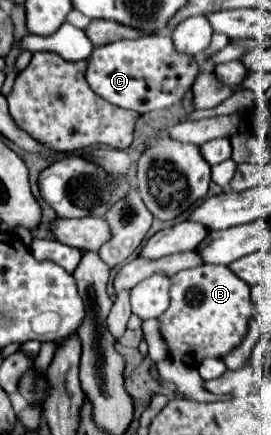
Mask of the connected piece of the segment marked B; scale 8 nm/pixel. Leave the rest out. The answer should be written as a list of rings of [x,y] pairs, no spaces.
[[[199,265],[179,271],[173,277],[171,305],[159,317],[163,337],[171,347],[171,357],[189,367],[197,367],[205,357],[223,357],[241,343],[253,311],[251,287],[239,281],[225,265]]]

